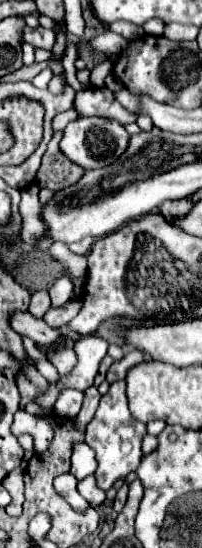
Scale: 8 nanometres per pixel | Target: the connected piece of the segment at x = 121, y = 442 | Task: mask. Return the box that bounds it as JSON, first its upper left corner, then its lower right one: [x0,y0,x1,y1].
[85,381,147,491]

